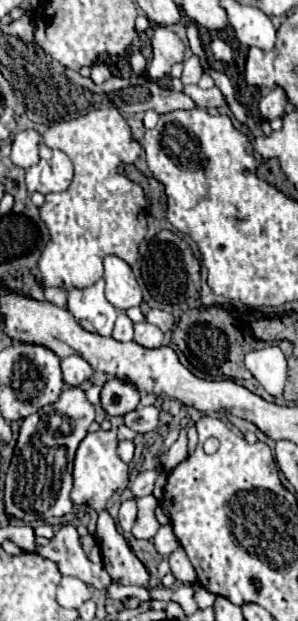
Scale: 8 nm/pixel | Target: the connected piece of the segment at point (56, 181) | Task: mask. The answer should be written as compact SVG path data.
M41 143L41 161L27 169L27 189L29 193L53 193L53 191L65 191L73 179L73 163L69 157L61 151L49 149L45 143Z

